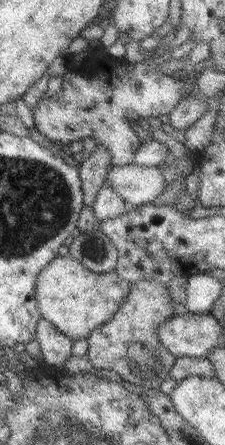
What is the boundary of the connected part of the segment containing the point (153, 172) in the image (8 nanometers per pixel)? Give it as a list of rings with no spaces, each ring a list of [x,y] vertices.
[[[135,163],[109,168],[105,184],[117,191],[129,207],[155,201],[166,191],[166,179],[159,166],[142,166]]]

